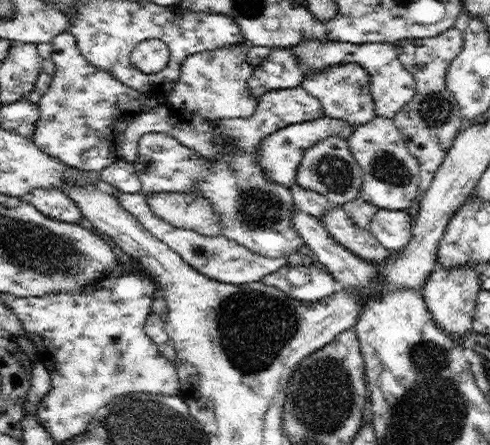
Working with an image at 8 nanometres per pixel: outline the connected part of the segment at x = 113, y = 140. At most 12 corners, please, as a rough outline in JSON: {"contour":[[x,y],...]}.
{"contour":[[70,26],[32,142],[68,167],[120,160],[150,94],[82,56]]}

